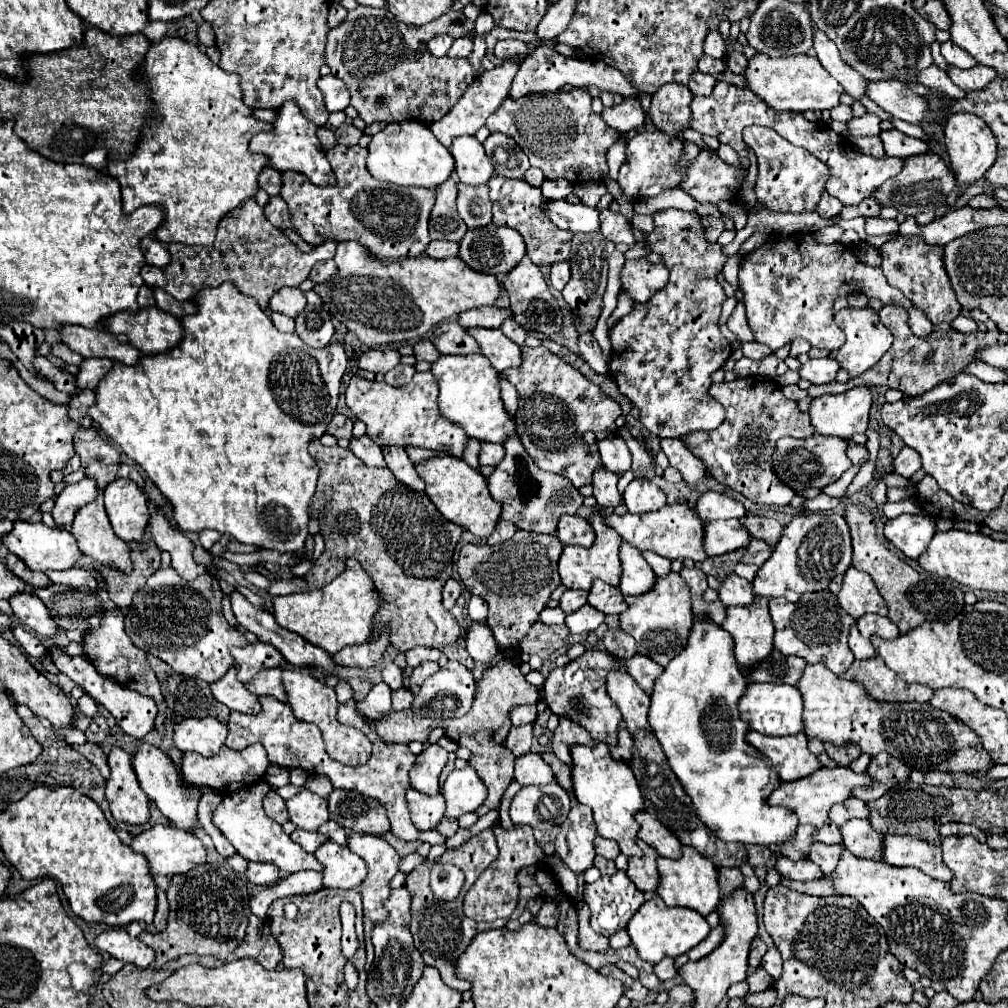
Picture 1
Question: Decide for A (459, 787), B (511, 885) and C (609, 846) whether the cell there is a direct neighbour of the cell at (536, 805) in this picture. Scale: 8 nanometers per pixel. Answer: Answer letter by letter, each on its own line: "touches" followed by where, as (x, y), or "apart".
A: apart
B: touches (525, 825)
C: apart

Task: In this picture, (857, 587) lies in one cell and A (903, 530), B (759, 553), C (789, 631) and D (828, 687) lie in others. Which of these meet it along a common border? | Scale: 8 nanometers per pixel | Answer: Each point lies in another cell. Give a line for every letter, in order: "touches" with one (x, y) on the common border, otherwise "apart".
A: apart
B: apart
C: touches (844, 609)
D: apart

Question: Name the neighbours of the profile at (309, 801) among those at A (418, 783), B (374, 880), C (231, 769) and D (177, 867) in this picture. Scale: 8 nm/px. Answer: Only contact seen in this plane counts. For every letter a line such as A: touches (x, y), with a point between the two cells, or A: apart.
A: apart
B: apart
C: apart
D: apart

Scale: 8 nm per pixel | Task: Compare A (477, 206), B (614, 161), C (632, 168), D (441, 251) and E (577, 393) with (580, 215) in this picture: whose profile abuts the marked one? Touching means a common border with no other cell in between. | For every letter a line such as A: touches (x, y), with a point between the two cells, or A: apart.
A: apart
B: apart
C: apart
D: apart
E: apart

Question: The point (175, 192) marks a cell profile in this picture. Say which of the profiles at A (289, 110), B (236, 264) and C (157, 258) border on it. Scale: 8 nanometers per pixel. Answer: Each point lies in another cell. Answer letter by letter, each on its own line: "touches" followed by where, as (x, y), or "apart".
A: touches (259, 152)
B: touches (216, 231)
C: touches (159, 240)

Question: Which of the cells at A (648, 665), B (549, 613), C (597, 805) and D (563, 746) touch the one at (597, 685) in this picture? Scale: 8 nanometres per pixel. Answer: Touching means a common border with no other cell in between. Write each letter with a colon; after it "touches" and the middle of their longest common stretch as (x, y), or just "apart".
A: touches (623, 664)
B: apart
C: touches (604, 744)
D: touches (581, 727)

